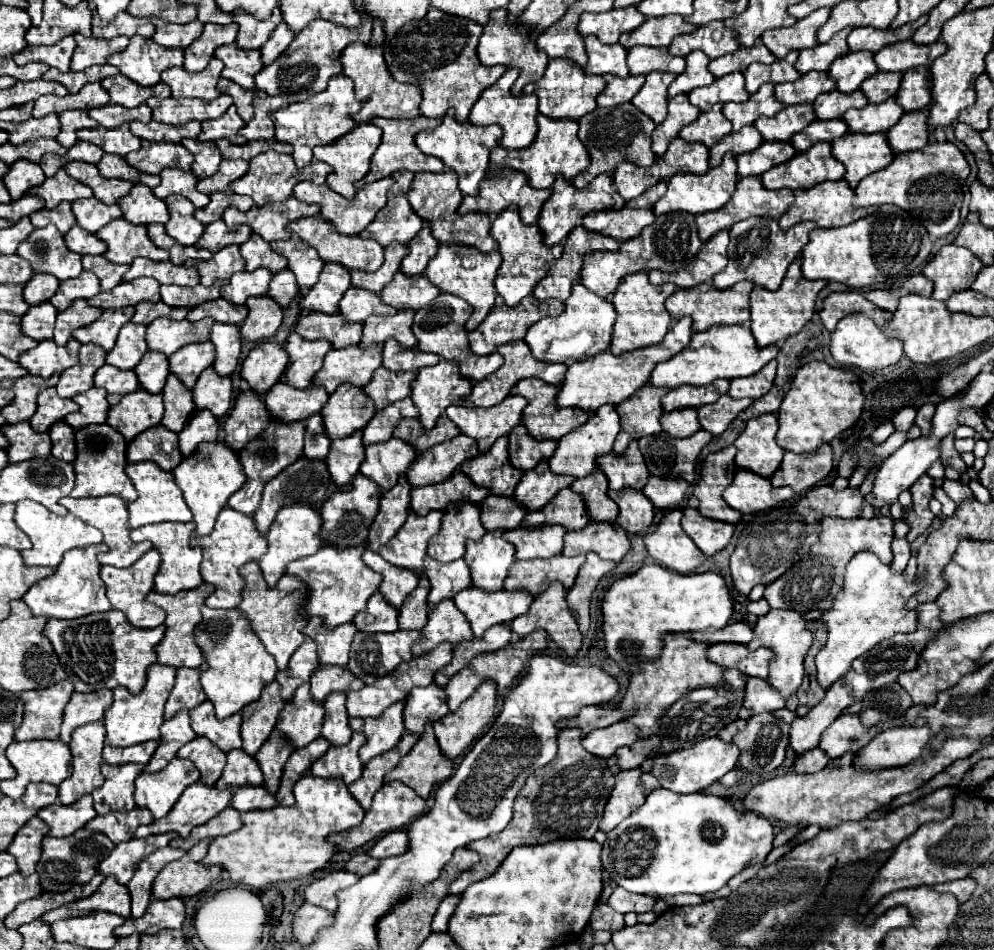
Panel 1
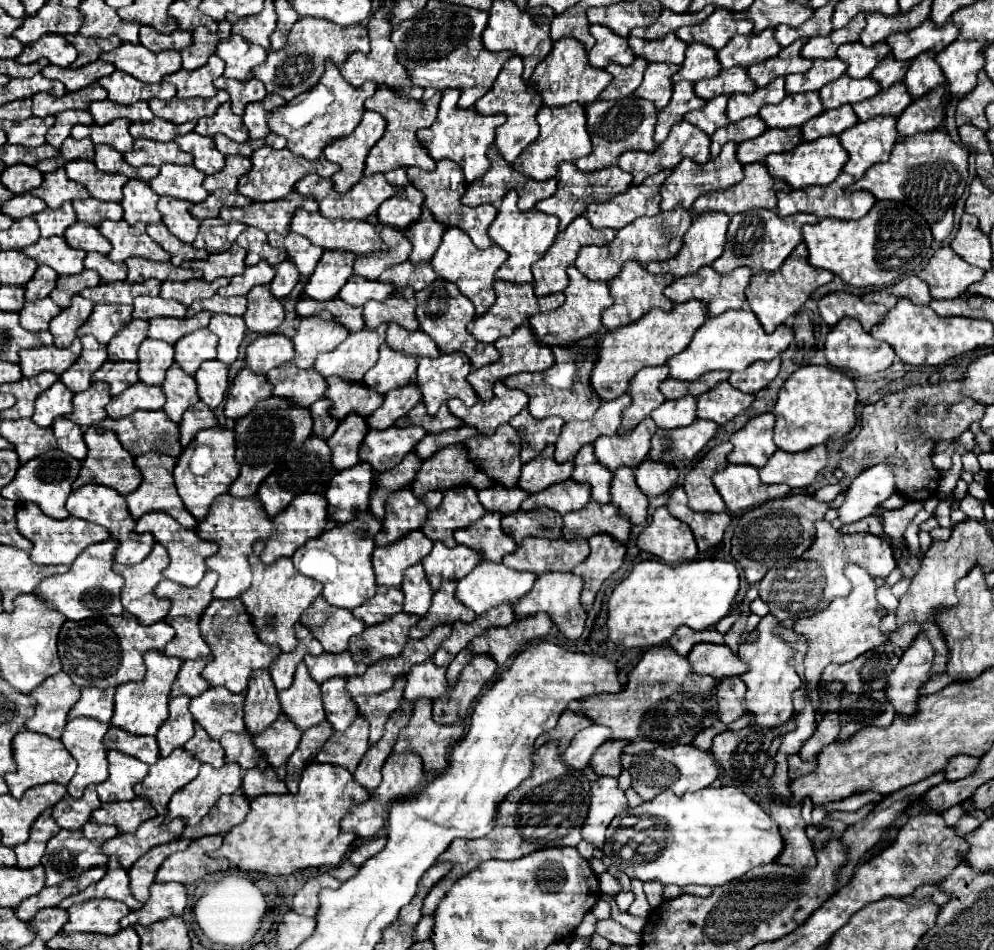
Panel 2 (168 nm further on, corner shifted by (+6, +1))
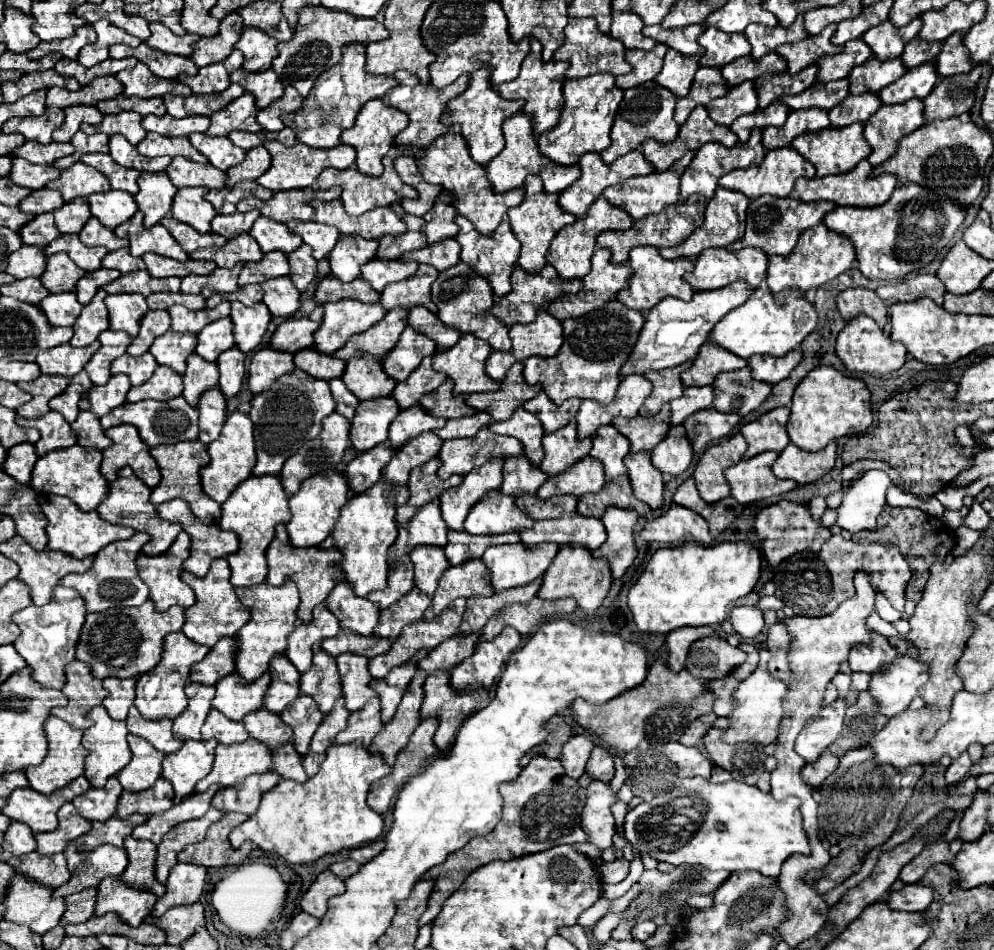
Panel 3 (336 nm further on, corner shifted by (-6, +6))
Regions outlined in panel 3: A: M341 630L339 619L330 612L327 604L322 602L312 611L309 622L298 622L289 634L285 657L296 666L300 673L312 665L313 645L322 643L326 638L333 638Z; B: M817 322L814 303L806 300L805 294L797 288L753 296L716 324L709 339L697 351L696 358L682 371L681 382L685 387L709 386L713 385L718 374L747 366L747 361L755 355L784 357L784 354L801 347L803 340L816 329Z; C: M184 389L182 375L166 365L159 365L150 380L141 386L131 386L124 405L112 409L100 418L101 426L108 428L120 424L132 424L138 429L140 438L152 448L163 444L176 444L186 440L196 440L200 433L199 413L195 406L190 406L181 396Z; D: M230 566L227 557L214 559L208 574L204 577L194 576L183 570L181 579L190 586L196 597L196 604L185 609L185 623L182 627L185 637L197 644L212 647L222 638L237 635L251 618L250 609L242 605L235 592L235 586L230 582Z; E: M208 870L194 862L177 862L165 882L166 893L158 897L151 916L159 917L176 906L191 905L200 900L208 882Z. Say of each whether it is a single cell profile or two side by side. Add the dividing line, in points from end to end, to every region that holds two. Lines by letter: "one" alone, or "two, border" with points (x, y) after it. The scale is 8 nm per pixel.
A: one
B: two, border (708, 339), (727, 349), (746, 361)
C: two, border (180, 395), (165, 400), (149, 398), (134, 402), (127, 401)
D: one
E: one

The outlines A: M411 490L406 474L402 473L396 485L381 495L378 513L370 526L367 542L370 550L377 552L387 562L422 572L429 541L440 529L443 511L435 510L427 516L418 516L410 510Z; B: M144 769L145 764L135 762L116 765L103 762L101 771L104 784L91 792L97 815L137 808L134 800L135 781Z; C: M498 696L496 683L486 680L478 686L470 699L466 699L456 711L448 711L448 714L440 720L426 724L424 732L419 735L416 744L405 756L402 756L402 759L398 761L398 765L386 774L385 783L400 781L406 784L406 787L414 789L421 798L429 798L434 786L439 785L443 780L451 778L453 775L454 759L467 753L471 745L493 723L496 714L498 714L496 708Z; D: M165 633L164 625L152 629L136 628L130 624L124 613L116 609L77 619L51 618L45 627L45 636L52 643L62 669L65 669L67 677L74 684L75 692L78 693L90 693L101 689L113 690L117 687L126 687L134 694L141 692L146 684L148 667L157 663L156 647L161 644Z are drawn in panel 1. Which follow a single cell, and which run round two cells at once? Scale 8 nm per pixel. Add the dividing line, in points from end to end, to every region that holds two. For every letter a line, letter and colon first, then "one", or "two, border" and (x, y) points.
A: two, border (410, 510), (401, 526), (377, 552)
B: one
C: two, border (433, 723), (432, 729), (439, 747), (448, 757), (453, 759)
D: one

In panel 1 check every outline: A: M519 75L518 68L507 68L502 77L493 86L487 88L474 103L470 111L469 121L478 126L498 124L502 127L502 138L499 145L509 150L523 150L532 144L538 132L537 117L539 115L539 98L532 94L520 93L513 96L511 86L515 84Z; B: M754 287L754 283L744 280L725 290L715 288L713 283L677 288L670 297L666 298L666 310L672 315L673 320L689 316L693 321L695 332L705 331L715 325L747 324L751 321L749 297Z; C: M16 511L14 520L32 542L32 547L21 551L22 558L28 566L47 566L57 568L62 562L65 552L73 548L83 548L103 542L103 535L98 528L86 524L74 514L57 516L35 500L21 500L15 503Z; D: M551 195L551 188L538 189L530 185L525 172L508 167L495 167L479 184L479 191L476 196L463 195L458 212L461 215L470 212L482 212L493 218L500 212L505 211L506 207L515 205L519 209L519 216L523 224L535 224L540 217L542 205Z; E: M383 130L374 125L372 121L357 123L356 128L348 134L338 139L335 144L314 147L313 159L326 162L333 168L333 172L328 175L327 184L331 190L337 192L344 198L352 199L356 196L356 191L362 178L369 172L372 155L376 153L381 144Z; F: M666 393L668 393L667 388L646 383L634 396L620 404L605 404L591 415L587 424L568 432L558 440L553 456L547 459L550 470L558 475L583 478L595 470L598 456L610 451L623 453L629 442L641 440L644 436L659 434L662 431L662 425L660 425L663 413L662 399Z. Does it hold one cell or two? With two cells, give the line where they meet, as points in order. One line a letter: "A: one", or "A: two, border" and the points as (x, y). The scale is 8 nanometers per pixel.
A: one
B: one
C: one
D: one
E: one
F: two, border (616, 405), (620, 427), (612, 443), (613, 450)

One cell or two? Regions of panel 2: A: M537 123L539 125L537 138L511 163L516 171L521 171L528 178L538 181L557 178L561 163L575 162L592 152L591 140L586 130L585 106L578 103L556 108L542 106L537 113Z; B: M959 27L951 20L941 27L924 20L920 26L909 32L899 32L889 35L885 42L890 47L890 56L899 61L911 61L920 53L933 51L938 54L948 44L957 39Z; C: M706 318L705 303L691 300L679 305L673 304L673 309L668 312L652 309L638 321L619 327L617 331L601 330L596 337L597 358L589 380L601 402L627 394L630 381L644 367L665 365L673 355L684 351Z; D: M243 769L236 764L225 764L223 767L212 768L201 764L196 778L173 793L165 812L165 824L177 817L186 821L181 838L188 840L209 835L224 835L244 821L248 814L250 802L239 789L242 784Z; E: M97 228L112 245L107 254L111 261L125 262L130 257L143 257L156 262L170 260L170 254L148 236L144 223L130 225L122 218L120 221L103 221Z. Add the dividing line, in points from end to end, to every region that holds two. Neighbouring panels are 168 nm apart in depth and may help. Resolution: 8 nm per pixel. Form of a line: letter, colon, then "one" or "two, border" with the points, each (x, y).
A: one
B: one
C: one
D: two, border (238, 792), (224, 794), (195, 825), (186, 826)
E: one

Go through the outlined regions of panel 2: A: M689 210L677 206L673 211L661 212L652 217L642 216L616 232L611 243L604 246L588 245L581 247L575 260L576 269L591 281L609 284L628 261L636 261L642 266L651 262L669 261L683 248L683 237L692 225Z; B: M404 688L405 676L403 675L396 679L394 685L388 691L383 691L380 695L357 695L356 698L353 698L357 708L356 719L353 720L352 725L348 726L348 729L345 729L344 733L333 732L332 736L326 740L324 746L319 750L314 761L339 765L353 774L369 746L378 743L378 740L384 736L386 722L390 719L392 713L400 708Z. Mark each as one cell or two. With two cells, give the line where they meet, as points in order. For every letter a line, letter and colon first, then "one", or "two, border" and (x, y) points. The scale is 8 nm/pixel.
A: one
B: two, border (357, 716), (360, 715), (368, 724), (369, 745)

